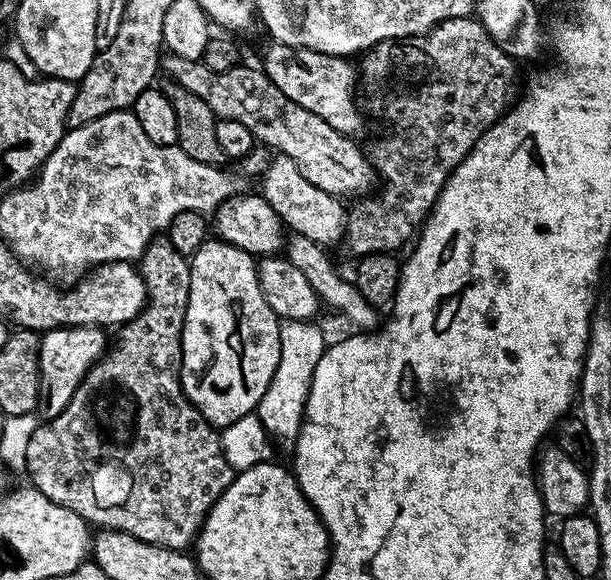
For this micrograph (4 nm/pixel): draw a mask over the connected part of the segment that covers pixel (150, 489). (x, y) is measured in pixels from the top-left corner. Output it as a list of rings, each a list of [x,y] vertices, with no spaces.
[[[156,237],[143,250],[143,255],[137,260],[137,266],[147,290],[147,303],[143,311],[137,317],[133,317],[133,321],[124,323],[118,328],[119,336],[113,339],[113,346],[88,369],[81,385],[77,385],[77,393],[73,393],[64,411],[58,413],[57,417],[40,422],[37,433],[33,433],[29,441],[26,474],[31,475],[30,486],[45,493],[49,501],[77,513],[89,525],[95,526],[96,523],[96,528],[99,529],[129,533],[141,541],[158,547],[186,552],[194,544],[211,506],[221,497],[221,493],[225,493],[225,489],[231,483],[233,472],[229,461],[225,461],[223,456],[223,446],[219,444],[220,432],[207,423],[205,417],[201,417],[199,410],[185,397],[183,387],[179,383],[181,353],[183,352],[183,326],[185,325],[185,309],[189,305],[189,281],[191,280],[191,264],[188,256],[177,253],[177,249],[173,249],[173,245],[166,237]]]

